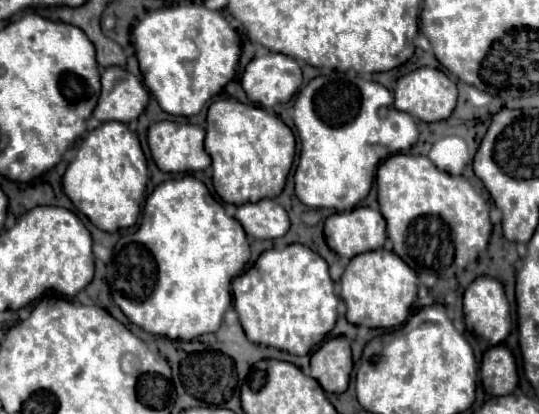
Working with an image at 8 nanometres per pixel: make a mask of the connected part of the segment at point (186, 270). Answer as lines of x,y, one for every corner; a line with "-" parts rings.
190,174
159,184
147,196
139,230
117,242
113,260
111,296
133,324
149,334
181,340
219,330
223,314
231,304
231,280
249,262
245,230
223,207
219,199
209,194
207,186

